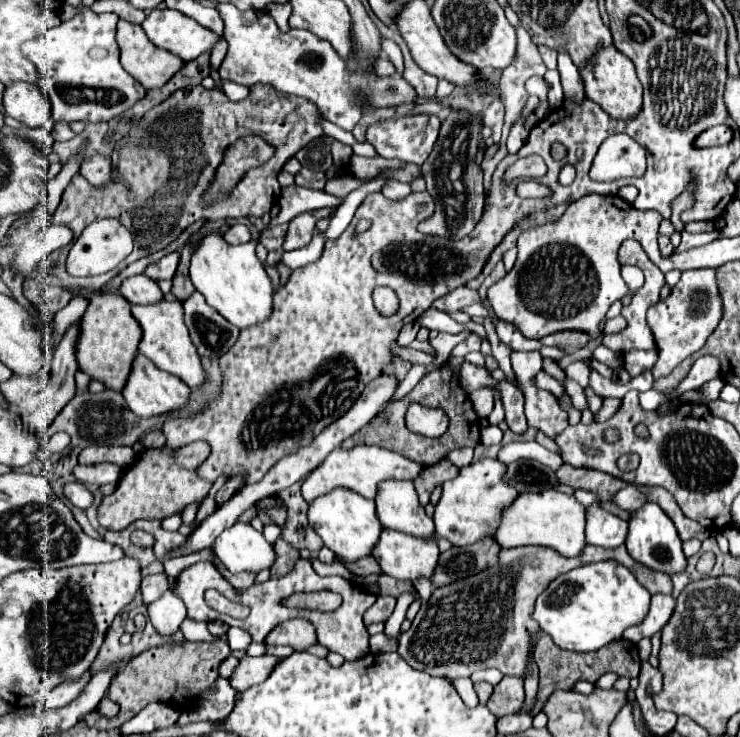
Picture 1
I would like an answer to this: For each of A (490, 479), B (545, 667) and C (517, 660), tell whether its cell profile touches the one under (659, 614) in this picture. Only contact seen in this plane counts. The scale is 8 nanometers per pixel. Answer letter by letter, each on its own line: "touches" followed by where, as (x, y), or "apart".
A: apart
B: touches (629, 640)
C: touches (661, 593)

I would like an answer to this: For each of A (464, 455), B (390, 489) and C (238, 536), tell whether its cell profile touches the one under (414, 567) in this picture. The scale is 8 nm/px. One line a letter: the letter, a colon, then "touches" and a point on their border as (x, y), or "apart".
A: apart
B: touches (408, 533)
C: apart

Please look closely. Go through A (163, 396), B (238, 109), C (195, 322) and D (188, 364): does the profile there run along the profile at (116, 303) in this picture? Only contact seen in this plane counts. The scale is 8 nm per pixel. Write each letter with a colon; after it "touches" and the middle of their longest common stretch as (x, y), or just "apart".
A: touches (129, 371)
B: touches (84, 287)
C: apart
D: touches (139, 327)

